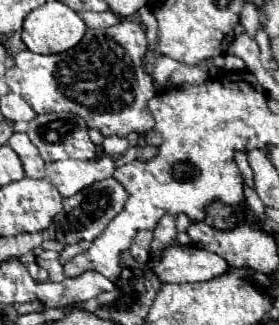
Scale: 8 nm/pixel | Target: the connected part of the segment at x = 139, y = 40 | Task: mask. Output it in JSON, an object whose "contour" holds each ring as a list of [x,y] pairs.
{"contour":[[[122,20],[116,26],[102,30],[88,30],[84,38],[62,54],[34,54],[30,50],[16,54],[16,82],[20,84],[22,98],[34,108],[34,112],[72,112],[86,120],[88,128],[100,130],[102,136],[128,136],[130,132],[146,134],[154,128],[154,118],[148,110],[148,100],[156,94],[152,78],[142,70],[142,56],[148,42],[144,28],[138,22]]]}

